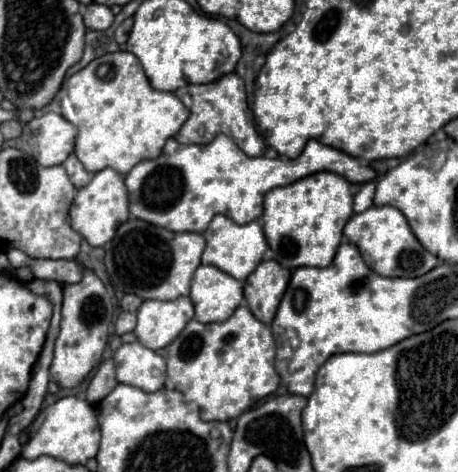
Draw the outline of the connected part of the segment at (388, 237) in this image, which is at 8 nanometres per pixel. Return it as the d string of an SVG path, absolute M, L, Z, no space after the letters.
M392 205L370 207L362 213L352 215L344 227L344 237L348 237L348 241L360 249L364 263L384 277L420 277L438 265L436 255L432 255L418 243L402 211Z

